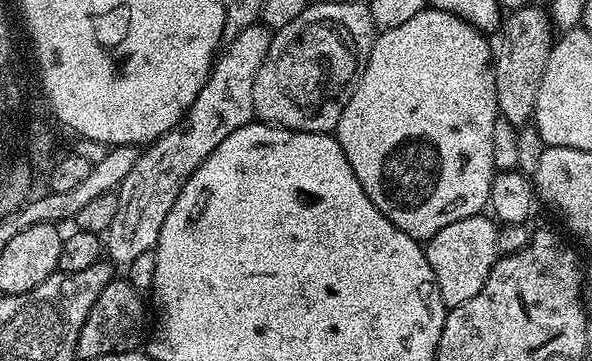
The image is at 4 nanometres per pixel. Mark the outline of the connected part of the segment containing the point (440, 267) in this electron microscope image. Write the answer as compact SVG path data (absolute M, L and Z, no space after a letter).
M479 215L468 219L456 219L456 223L440 227L440 231L436 231L436 235L432 235L429 241L425 242L428 267L432 267L432 275L436 275L436 283L440 287L440 295L445 305L453 307L460 303L468 303L472 295L480 295L484 279L488 279L500 256L498 230L499 226L489 216Z

